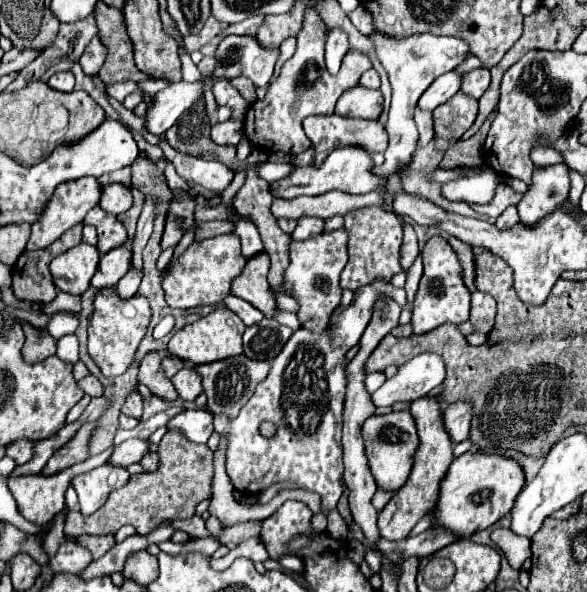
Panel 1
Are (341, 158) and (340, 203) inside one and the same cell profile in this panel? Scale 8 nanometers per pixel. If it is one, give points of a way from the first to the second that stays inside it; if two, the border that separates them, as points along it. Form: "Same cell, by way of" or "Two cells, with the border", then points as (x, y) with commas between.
Two cells, with the border (273, 198), (292, 200), (301, 196), (323, 195), (333, 190), (352, 195), (365, 195), (370, 193), (370, 191), (377, 190)

